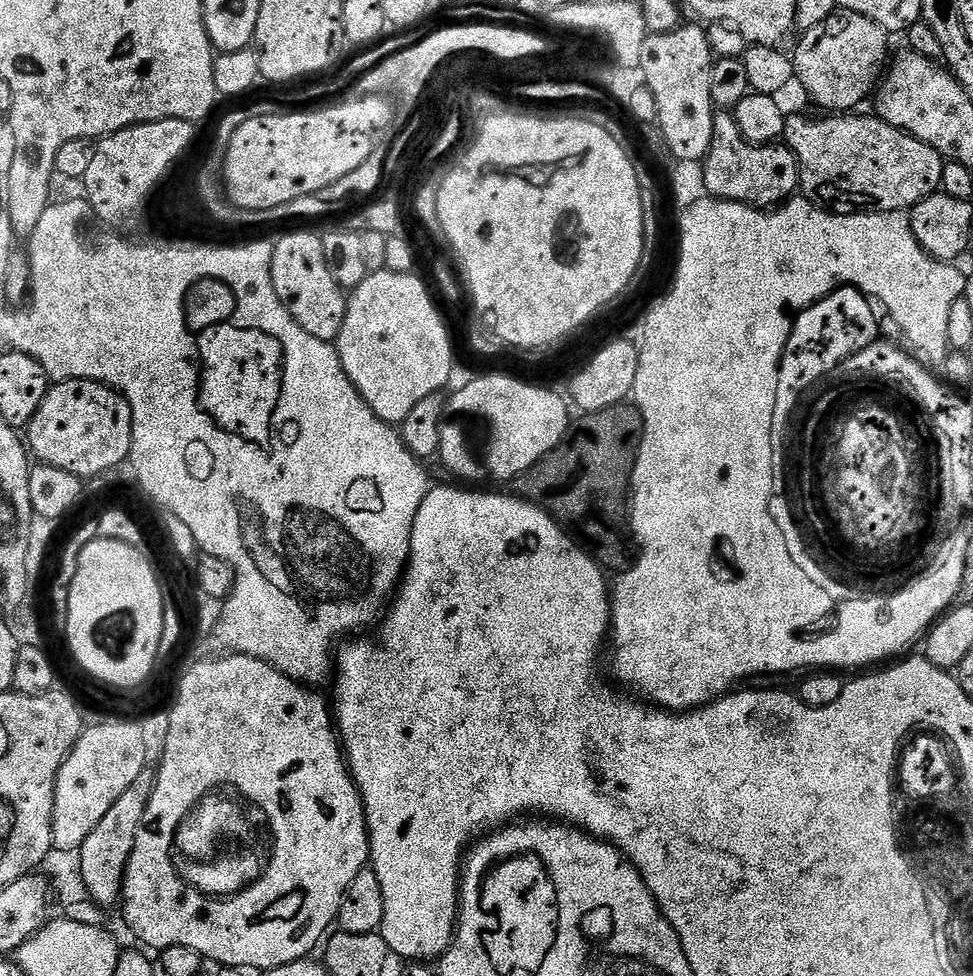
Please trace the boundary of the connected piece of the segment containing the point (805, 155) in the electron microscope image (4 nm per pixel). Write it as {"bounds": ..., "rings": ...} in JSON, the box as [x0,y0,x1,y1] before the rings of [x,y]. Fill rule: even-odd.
{"bounds":[783,114,946,216],"rings":[[[832,114],[829,120],[811,120],[808,116],[789,115],[784,121],[783,143],[798,158],[799,191],[803,199],[817,208],[827,208],[840,216],[866,212],[903,212],[941,191],[942,170],[946,163],[926,142],[890,126],[875,115]]]}

